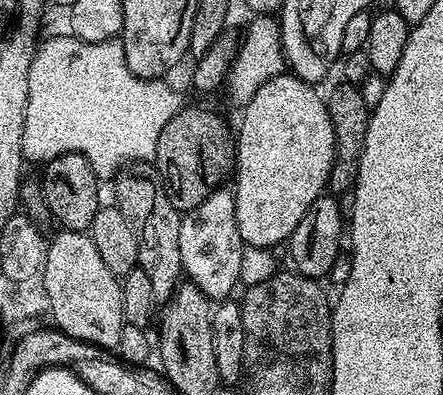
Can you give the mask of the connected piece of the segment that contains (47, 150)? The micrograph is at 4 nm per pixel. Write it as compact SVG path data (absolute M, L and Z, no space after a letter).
M72 34L64 35L53 36L46 44L44 41L38 47L35 58L31 62L31 74L29 75L29 85L27 86L27 118L23 122L23 154L25 155L25 160L29 162L31 160L44 162L54 160L59 154L78 152L83 154L83 158L87 158L87 162L91 162L91 166L99 178L112 177L114 173L124 168L127 164L152 161L157 155L157 143L159 142L159 134L163 134L163 126L167 126L167 122L171 122L171 118L175 113L181 111L183 107L180 94L171 85L165 84L169 82L164 79L148 80L131 74L120 39L108 40L107 42L83 42Z

